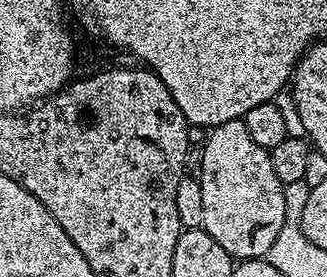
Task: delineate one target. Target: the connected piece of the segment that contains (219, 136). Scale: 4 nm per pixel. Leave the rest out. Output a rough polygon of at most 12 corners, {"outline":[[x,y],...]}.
{"outline":[[241,119],[208,133],[202,229],[266,258],[287,221],[271,154]]}

